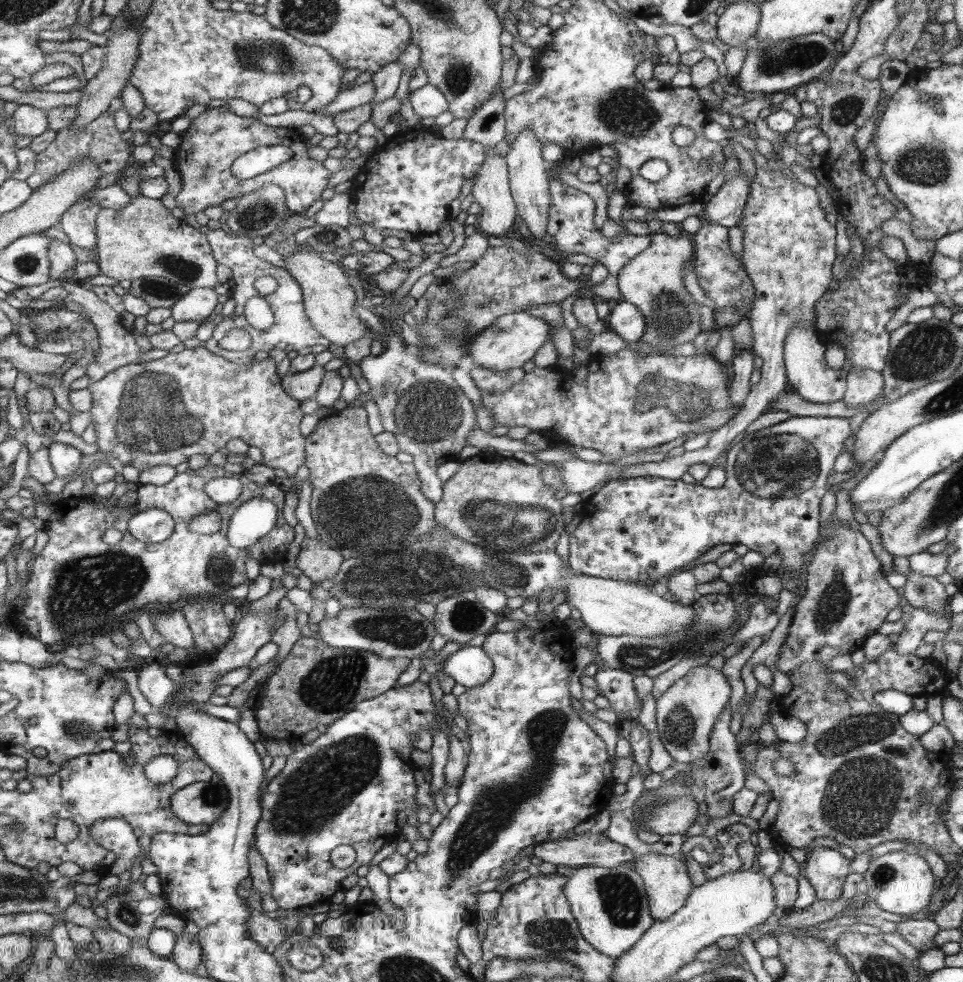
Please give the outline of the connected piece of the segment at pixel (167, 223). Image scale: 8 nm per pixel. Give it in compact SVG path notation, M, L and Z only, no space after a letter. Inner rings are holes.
M134 196L122 209L100 209L96 222L98 248L95 249L94 260L104 276L118 282L160 276L188 286L188 289L214 288L218 284L217 260L212 256L214 248L206 242L206 236L178 220L178 216L174 218L170 209L164 208L161 199Z

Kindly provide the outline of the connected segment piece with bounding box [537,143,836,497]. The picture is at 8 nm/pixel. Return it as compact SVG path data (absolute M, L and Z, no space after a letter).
M774 145L777 153L775 161L773 158L767 159L767 165L770 168L756 168L756 178L752 180L749 186L749 194L746 200L746 206L742 210L742 220L740 224L736 224L743 231L743 252L742 259L747 273L751 275L755 290L758 292L757 298L753 300L754 304L748 314L748 321L753 334L753 347L756 356L760 356L764 360L762 367L762 377L758 384L751 385L750 392L746 400L740 405L740 412L728 421L720 429L712 431L708 444L703 448L694 451L684 451L678 456L667 457L659 462L643 462L632 464L626 467L619 467L609 464L606 460L600 462L584 461L581 459L570 459L563 462L555 462L560 464L561 468L557 468L552 463L539 462L539 470L543 472L544 479L548 487L552 488L556 493L565 492L568 494L579 494L586 497L595 491L595 487L606 480L616 480L618 478L638 478L638 476L650 475L651 477L668 478L677 481L682 477L688 468L694 464L714 465L714 461L720 454L726 452L726 446L740 434L745 432L758 417L763 416L767 406L771 400L785 392L784 388L788 386L786 359L784 356L784 345L786 344L788 330L796 328L796 326L814 326L816 322L815 306L823 299L823 295L828 290L830 278L832 278L832 262L836 260L836 248L834 248L834 238L836 238L836 228L830 226L826 222L826 214L820 208L820 200L814 188L810 188L805 184L798 184L798 181L788 178L779 168L779 163L783 163L780 155L781 145Z

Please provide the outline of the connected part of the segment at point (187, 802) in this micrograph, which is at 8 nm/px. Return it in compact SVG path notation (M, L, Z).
M221 781L195 782L171 797L171 809L193 826L208 826L219 821L229 804L230 795Z

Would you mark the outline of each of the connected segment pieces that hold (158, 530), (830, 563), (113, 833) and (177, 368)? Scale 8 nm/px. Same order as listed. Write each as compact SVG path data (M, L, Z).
M147 509L136 514L130 521L130 532L143 544L167 541L175 531L175 520L167 511Z
M833 515L827 536L806 568L806 594L797 601L786 641L779 648L777 669L791 674L807 660L817 659L826 671L832 671L830 660L838 654L851 654L860 648L874 630L886 620L888 612L898 608L900 594L886 582L883 568L872 552L871 543L860 531L852 530Z
M120 818L97 821L91 826L90 834L100 846L118 855L116 862L110 867L112 875L119 876L126 870L130 871L141 854L137 838L130 837L127 822Z
M208 345L200 346L196 349L184 349L182 353L168 353L164 358L152 360L152 362L142 362L142 364L130 363L116 370L109 372L100 382L92 382L89 384L90 394L92 394L92 408L89 410L92 418L92 423L96 427L97 446L100 452L110 452L110 457L118 458L123 466L131 464L138 471L142 469L152 468L158 465L168 465L175 467L181 462L186 462L193 454L200 454L202 459L209 457L214 452L218 452L219 448L227 446L228 441L235 438L244 440L249 446L260 448L263 455L262 464L275 468L282 475L287 475L294 478L296 470L305 464L304 462L304 438L300 434L300 418L302 418L302 410L300 410L300 402L298 399L292 398L282 384L282 379L276 373L276 362L271 357L267 357L262 361L252 359L250 363L240 364L228 361L227 358L212 353L208 350Z

